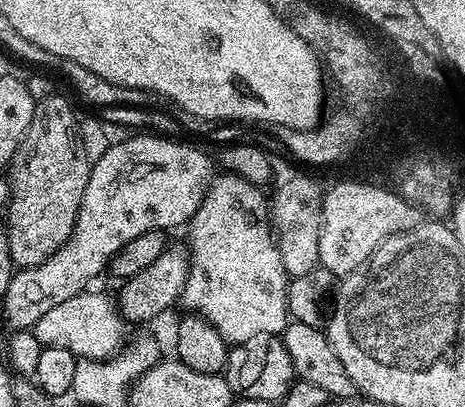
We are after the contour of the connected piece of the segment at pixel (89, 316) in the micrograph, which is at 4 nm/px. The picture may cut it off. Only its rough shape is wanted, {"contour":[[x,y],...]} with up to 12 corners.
{"contour":[[84,292],[37,320],[43,347],[106,360],[124,345],[114,297]]}

